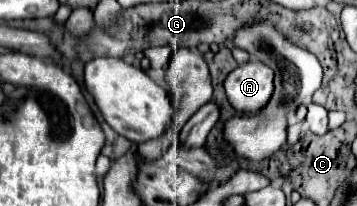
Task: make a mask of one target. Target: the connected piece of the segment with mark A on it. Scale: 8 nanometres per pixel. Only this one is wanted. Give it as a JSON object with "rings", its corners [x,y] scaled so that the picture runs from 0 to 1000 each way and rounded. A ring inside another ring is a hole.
{"rings":[[[728,296],[661,325],[627,393],[644,510],[667,549],[717,549],[762,471],[768,345]]]}

